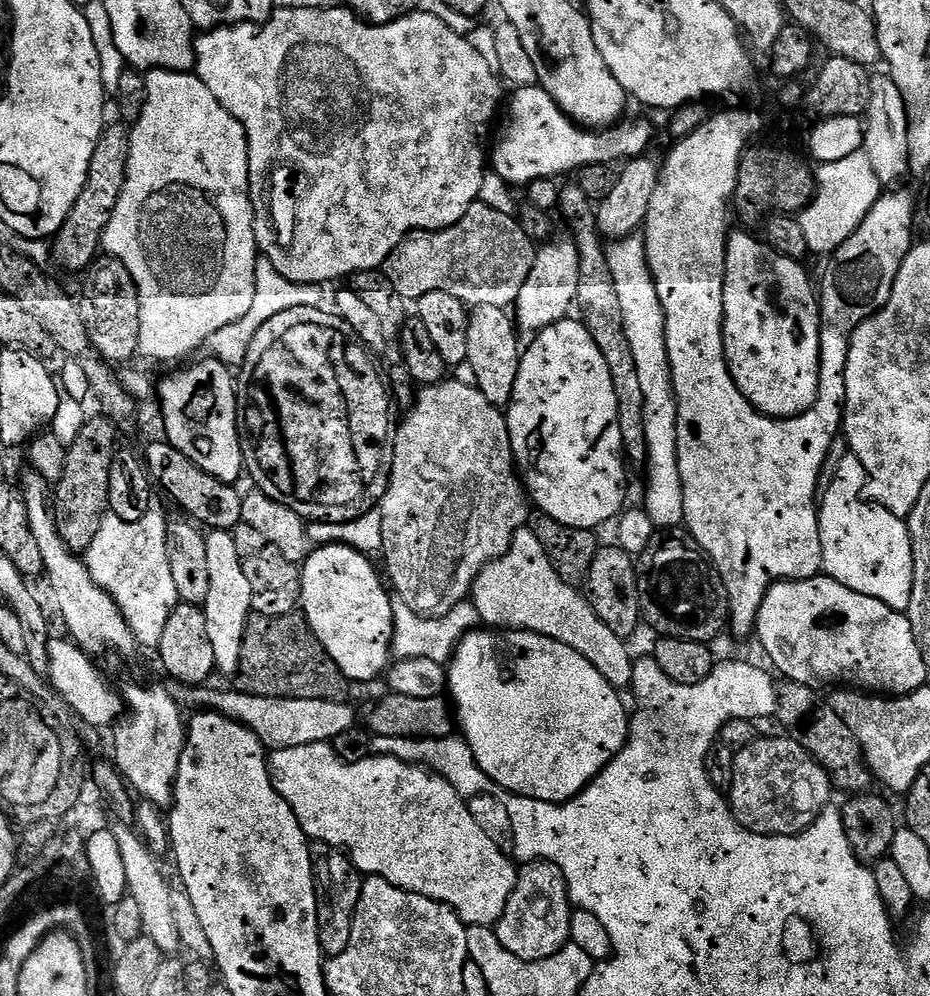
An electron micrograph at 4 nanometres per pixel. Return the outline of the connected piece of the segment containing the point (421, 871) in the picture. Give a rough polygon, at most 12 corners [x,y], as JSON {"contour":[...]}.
{"contour":[[331,743],[268,772],[309,841],[494,926],[517,865],[440,773]]}

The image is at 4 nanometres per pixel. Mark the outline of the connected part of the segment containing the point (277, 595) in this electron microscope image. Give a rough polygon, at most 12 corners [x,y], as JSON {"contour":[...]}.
{"contour":[[254,526],[232,532],[253,613],[301,607],[301,565]]}

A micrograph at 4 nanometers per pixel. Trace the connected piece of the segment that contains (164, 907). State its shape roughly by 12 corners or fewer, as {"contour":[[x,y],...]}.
{"contour":[[127,823],[111,831],[144,935],[179,953],[161,861]]}

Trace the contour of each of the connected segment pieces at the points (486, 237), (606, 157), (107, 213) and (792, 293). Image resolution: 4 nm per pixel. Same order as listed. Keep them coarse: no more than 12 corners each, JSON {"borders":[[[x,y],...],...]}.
{"borders":[[[477,202],[413,232],[382,271],[405,302],[446,290],[515,305],[536,253],[515,215]],[[544,88],[511,94],[490,168],[509,186],[645,155],[652,128],[589,130]],[[105,127],[86,186],[54,237],[54,260],[83,273],[122,194],[130,150]],[[728,237],[724,353],[756,411],[820,394],[820,301],[801,261]]]}

